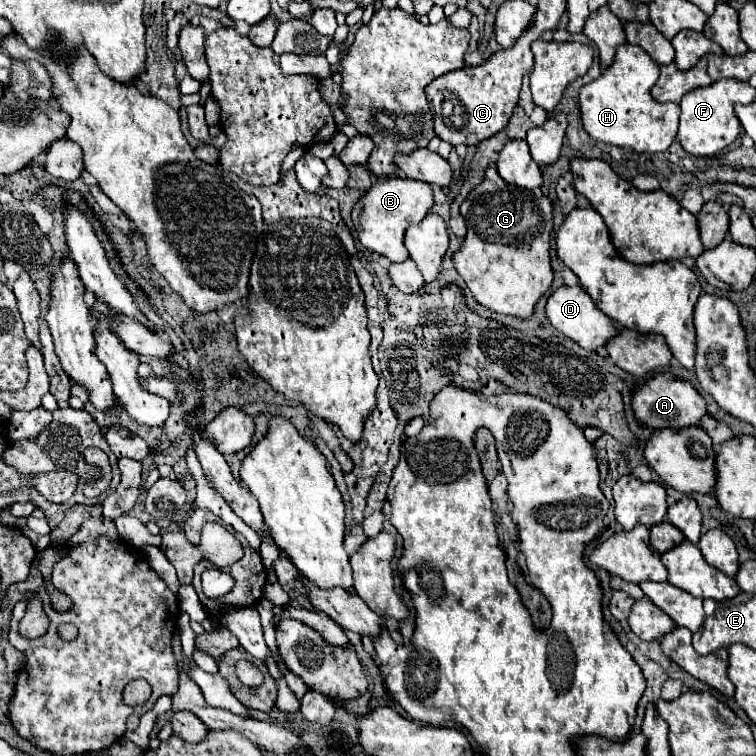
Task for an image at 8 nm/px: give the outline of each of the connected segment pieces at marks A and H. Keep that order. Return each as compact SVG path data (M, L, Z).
M656 374L632 398L632 408L636 418L650 428L672 428L682 430L686 426L700 426L700 418L706 414L706 402L696 392L690 382L668 378L666 374Z
M630 44L618 46L614 64L610 68L606 68L604 74L598 80L586 84L580 90L580 110L582 110L584 130L594 140L604 142L604 144L612 144L612 146L618 146L618 148L630 148L634 152L652 152L652 154L666 152L668 146L672 144L672 140L676 138L676 132L678 132L680 106L672 104L672 102L660 104L650 96L650 88L658 80L658 74L660 74L658 64L642 48L630 46Z

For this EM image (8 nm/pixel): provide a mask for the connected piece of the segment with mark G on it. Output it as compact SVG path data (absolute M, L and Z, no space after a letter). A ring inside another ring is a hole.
M494 164L488 166L484 182L462 204L468 234L464 246L454 254L454 266L478 304L522 320L532 316L536 302L550 290L554 278L550 266L552 212L552 200L540 190L518 190L500 178Z

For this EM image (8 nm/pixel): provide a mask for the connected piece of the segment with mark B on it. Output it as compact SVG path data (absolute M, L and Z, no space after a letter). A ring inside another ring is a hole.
M382 178L378 180L352 208L352 222L362 246L386 256L390 262L404 262L410 258L404 246L404 232L408 226L418 224L434 204L432 186L414 182L410 178Z

